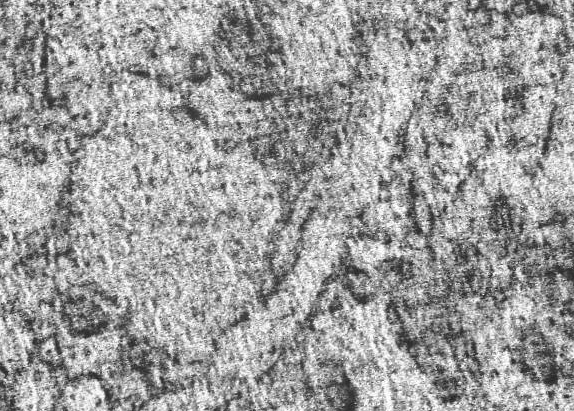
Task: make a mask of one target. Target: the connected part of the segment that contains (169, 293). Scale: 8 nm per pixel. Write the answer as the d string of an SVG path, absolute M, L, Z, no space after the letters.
M121 72L115 76L115 82L111 86L111 106L107 112L107 120L99 130L83 136L81 148L73 154L69 179L71 214L65 224L65 232L67 232L73 260L79 266L83 280L89 284L89 288L95 290L97 294L103 294L115 300L119 306L125 306L131 310L131 320L125 326L125 332L131 340L145 342L153 350L163 350L181 364L187 364L187 362L209 364L215 354L215 340L219 338L219 334L235 326L235 322L241 322L243 318L251 318L251 314L255 314L255 310L259 310L261 306L259 282L261 282L263 258L267 254L273 228L283 218L281 190L279 190L279 184L273 182L269 170L261 166L259 162L255 162L253 158L241 158L237 150L231 150L231 152L223 150L223 146L219 146L217 134L187 108L187 100L179 92L167 88L165 84L149 76Z

